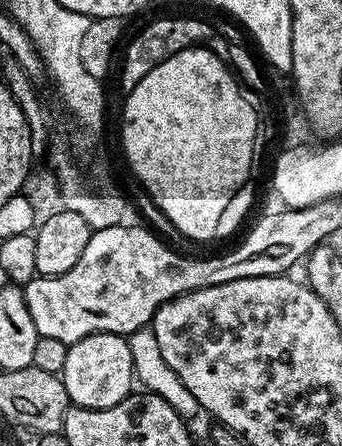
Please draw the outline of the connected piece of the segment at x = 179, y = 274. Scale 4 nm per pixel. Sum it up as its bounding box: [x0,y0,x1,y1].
[23,223,240,346]

